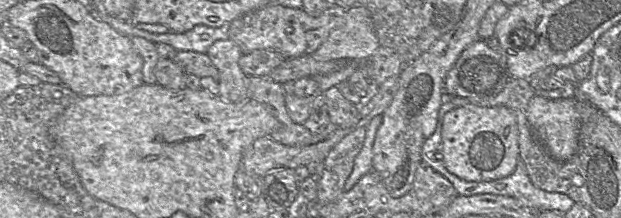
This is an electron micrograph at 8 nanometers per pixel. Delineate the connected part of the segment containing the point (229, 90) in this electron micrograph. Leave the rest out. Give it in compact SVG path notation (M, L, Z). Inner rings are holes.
M231 39L218 40L208 49L207 55L219 72L219 96L229 103L248 100L249 76L243 73L238 63L243 55L240 47Z

